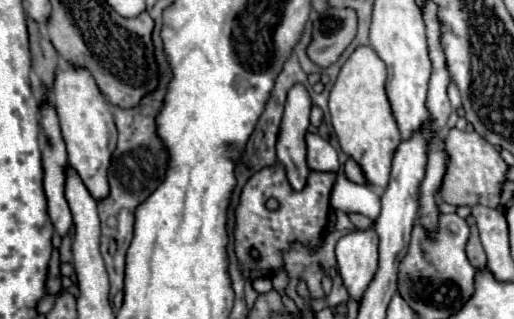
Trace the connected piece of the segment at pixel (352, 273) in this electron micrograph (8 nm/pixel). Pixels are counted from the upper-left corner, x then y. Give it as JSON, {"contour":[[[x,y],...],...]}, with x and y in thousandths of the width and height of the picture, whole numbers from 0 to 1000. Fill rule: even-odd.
{"contour":[[[728,715],[693,721],[661,746],[654,765],[654,809],[681,934],[704,940],[712,890],[720,890],[735,840],[735,734]]]}

